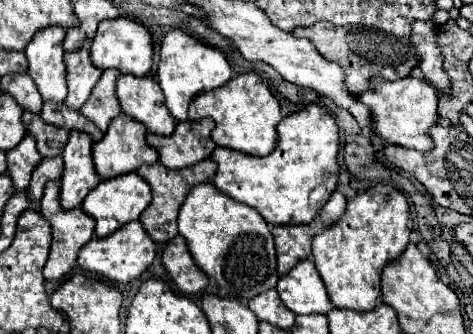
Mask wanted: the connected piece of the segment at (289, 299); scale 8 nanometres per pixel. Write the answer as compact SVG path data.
M311 260L299 262L289 274L281 276L277 292L283 304L295 314L329 314L333 308Z

